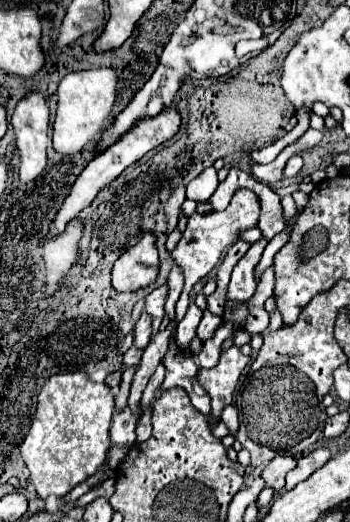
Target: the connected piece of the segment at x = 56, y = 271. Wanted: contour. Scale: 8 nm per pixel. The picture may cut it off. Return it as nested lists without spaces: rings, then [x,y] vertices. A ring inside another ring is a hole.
[[[82,219],[70,221],[70,227],[44,245],[44,265],[46,265],[46,289],[44,297],[50,297],[68,269],[74,265],[78,255],[78,241],[82,237]]]

